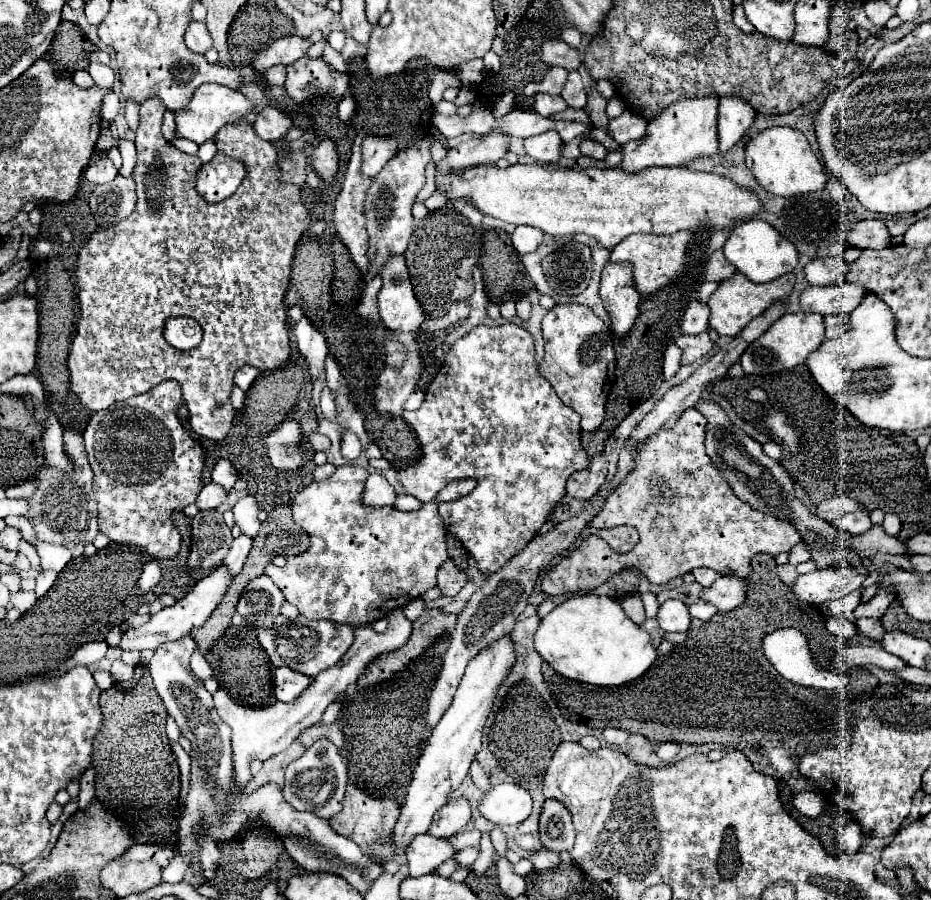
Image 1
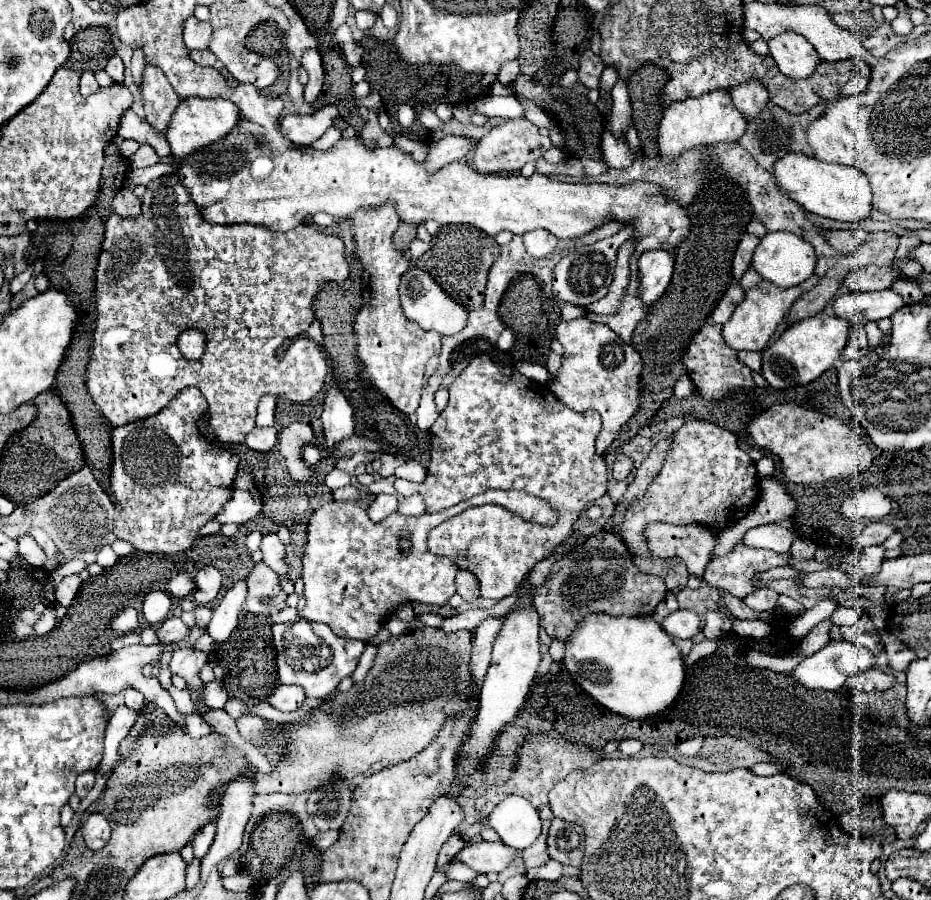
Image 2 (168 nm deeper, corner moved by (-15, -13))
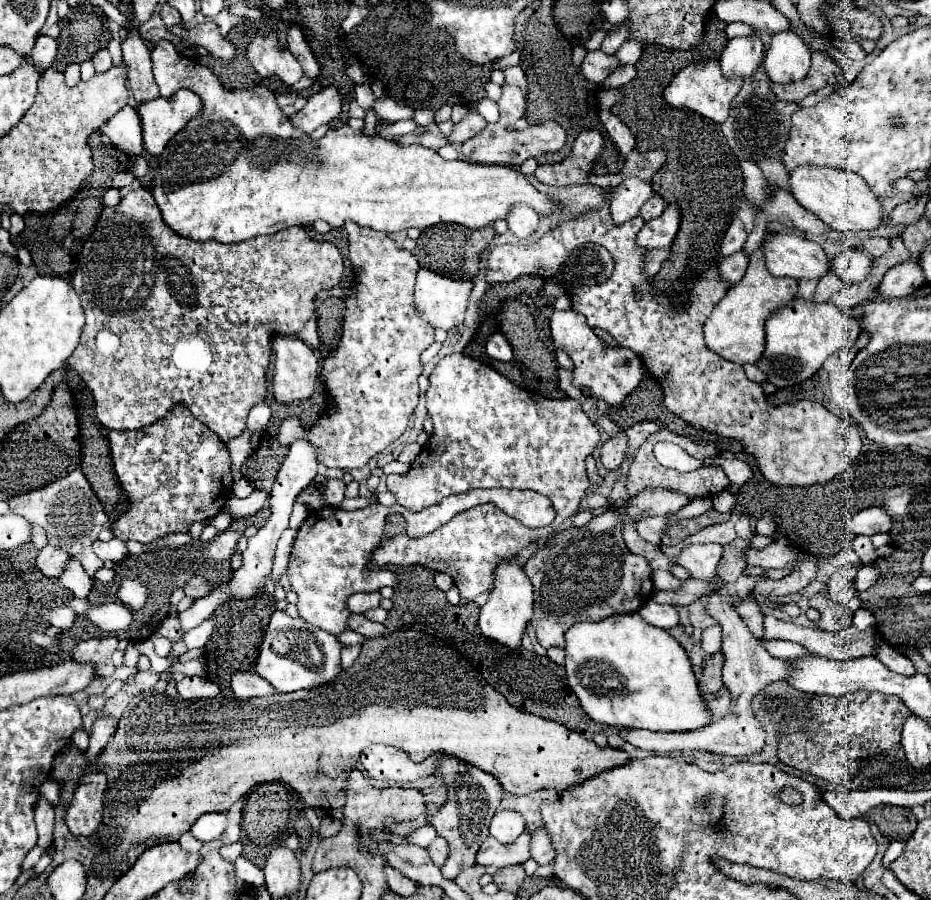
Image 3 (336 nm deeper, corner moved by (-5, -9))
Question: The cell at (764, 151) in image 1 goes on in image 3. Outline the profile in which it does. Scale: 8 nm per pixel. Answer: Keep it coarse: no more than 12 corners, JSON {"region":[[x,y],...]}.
{"region":[[790,172],[794,198],[832,230],[876,230],[882,202],[852,172]]}

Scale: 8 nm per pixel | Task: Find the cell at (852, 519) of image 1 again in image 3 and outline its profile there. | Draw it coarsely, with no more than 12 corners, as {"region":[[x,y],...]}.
{"region":[[866,508],[848,521],[853,534],[890,532],[882,508]]}

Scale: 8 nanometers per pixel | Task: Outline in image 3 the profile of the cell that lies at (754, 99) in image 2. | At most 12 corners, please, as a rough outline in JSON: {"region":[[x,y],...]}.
{"region":[[758,34],[730,38],[724,76],[752,76],[764,44]]}

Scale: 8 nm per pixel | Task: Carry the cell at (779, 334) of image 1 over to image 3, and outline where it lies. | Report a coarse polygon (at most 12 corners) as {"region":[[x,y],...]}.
{"region":[[794,298],[766,320],[758,368],[778,388],[814,376],[860,334],[836,304]]}

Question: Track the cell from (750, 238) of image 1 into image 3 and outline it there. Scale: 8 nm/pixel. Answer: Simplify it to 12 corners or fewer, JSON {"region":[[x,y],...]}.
{"region":[[796,234],[764,244],[774,276],[824,278],[822,246]]}

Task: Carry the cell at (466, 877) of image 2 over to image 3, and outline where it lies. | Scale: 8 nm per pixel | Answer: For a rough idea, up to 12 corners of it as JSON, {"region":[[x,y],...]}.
{"region":[[438,838],[428,846],[436,866],[448,858],[448,842]]}

